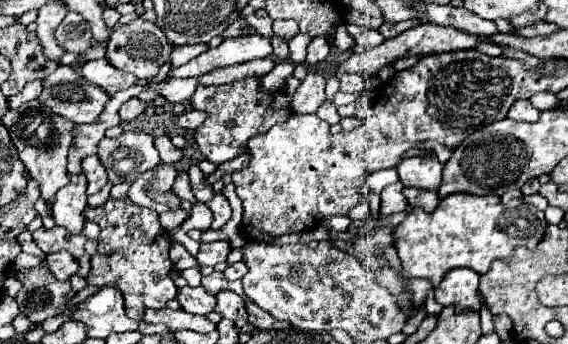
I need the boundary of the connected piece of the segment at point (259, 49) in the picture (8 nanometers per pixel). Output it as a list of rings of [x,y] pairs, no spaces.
[[[259,34],[241,36],[241,38],[229,38],[221,42],[217,48],[203,52],[201,56],[193,58],[191,62],[175,68],[169,76],[171,78],[189,78],[189,76],[201,76],[221,66],[241,64],[253,58],[267,58],[273,56],[273,46],[269,38],[263,38]]]

